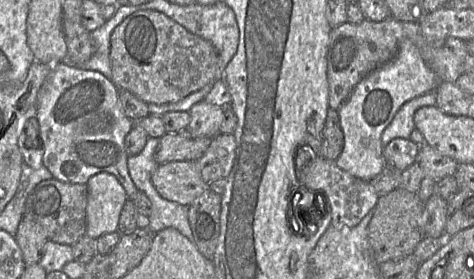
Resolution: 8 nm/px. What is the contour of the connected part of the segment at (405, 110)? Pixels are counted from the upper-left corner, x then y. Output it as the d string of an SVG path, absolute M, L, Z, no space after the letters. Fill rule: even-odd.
M436 91L413 98L400 107L382 133L382 147L384 148L395 138L410 139L411 133L415 129L414 114L424 106L436 106Z

